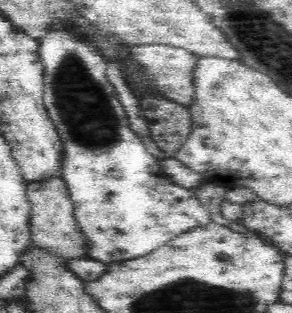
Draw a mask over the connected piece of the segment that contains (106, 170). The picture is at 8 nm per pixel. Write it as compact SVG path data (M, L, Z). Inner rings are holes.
M53 33L49 35L41 45L41 58L45 65L45 93L44 100L49 116L53 118L53 122L57 126L57 130L63 140L65 140L65 148L67 148L67 157L65 157L65 179L64 182L69 188L71 199L75 207L75 217L77 223L83 228L83 232L87 234L89 241L92 242L93 259L97 259L104 264L110 261L121 261L126 259L133 259L153 253L162 245L168 244L173 238L179 237L184 233L189 233L192 229L205 227L213 221L211 211L208 211L204 205L192 194L190 189L179 187L170 182L168 177L160 174L160 165L154 155L151 155L146 147L141 143L141 140L128 128L128 117L124 113L124 109L120 101L113 91L114 84L107 77L107 65L102 61L101 56L93 50L92 45L86 45L80 41L73 40L72 37L66 33Z

